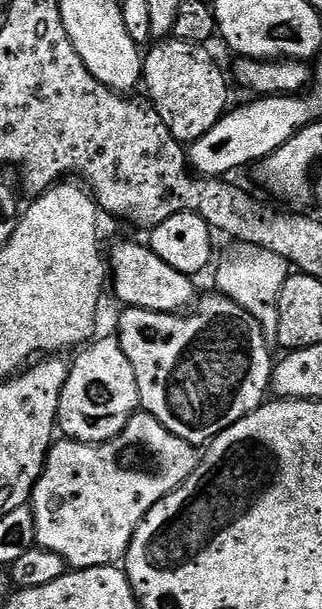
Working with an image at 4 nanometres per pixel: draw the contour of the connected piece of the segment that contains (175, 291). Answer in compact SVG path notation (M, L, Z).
M123 241L112 251L111 257L109 253L109 285L115 288L120 306L158 313L183 313L197 297L191 281L194 280L188 274L169 267L169 263L165 263L165 259L157 256L146 244Z

